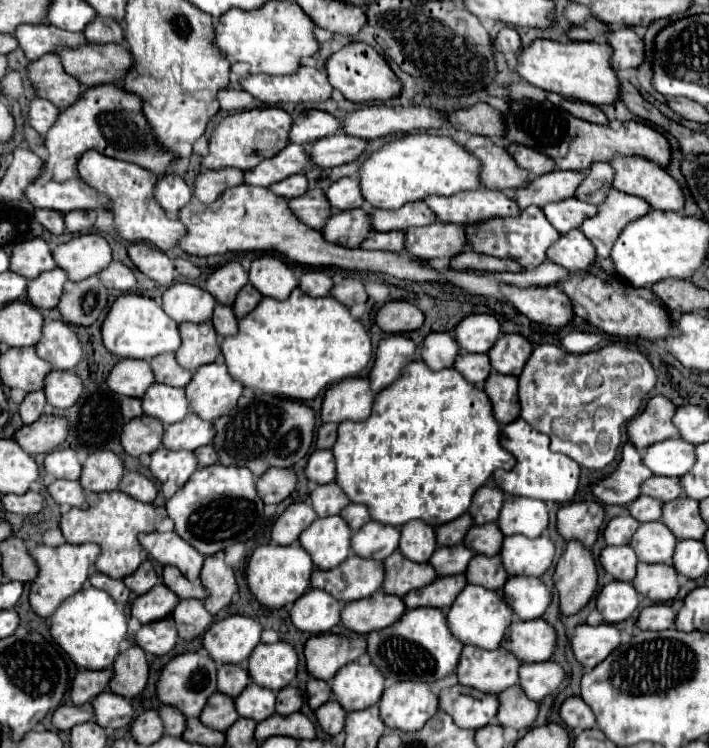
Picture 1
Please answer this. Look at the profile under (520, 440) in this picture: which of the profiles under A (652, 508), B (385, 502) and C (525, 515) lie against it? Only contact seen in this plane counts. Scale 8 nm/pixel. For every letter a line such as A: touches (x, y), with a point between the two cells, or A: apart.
A: apart
B: touches (507, 451)
C: touches (527, 497)

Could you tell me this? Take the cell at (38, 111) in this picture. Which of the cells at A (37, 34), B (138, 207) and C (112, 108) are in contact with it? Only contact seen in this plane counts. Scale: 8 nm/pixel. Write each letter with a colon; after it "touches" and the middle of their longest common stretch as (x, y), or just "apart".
A: apart
B: apart
C: touches (53, 123)

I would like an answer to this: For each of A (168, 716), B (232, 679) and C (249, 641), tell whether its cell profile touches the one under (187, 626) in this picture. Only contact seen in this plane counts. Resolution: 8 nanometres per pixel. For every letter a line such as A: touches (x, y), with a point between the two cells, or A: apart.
A: apart
B: apart
C: touches (209, 626)

